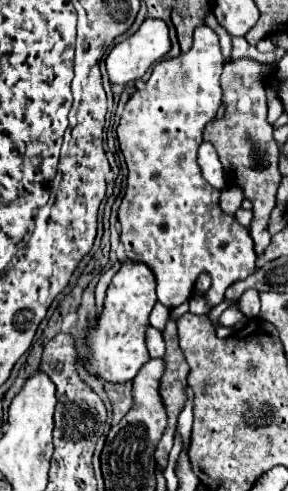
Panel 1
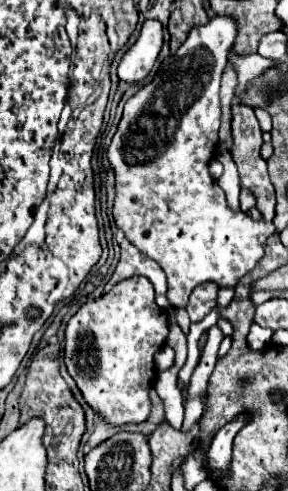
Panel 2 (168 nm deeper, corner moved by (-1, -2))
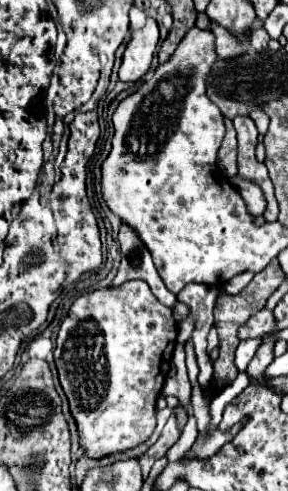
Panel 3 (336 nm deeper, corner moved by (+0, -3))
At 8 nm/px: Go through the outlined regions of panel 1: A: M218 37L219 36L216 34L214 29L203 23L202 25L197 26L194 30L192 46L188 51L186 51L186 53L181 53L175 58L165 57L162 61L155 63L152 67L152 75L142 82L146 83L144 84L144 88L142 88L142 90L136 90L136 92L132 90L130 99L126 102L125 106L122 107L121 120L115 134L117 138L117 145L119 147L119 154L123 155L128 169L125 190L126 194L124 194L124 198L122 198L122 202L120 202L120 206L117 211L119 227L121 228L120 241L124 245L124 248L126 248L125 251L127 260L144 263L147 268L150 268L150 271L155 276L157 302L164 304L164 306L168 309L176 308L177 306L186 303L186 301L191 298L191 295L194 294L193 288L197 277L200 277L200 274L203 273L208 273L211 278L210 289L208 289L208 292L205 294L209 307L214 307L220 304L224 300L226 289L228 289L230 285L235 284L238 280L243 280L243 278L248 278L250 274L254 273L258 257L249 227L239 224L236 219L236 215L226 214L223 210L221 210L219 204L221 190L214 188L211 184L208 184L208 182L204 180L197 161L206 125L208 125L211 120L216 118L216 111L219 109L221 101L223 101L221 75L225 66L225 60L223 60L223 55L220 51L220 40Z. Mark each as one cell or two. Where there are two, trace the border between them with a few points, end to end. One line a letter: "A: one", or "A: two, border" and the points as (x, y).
A: one

